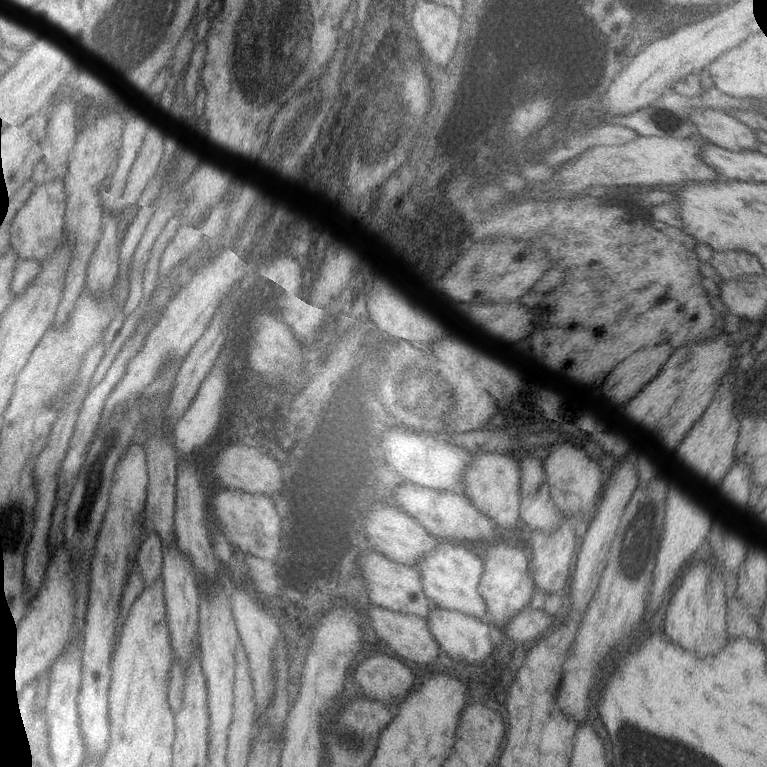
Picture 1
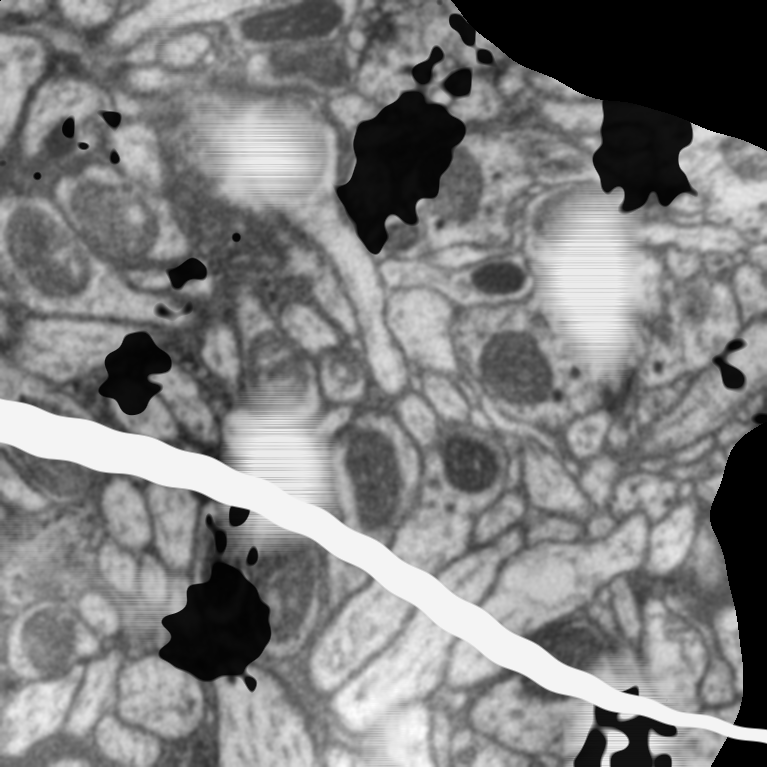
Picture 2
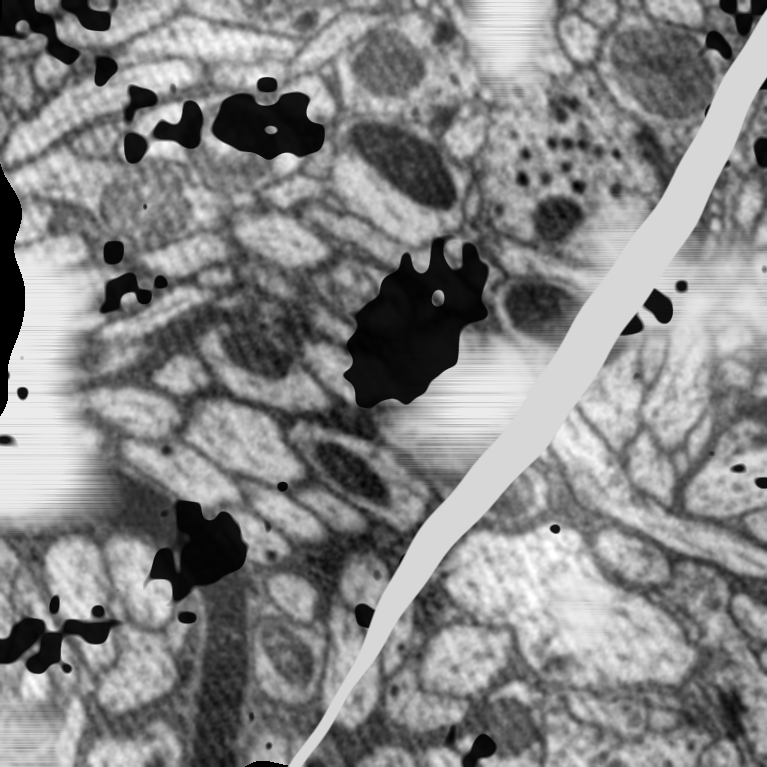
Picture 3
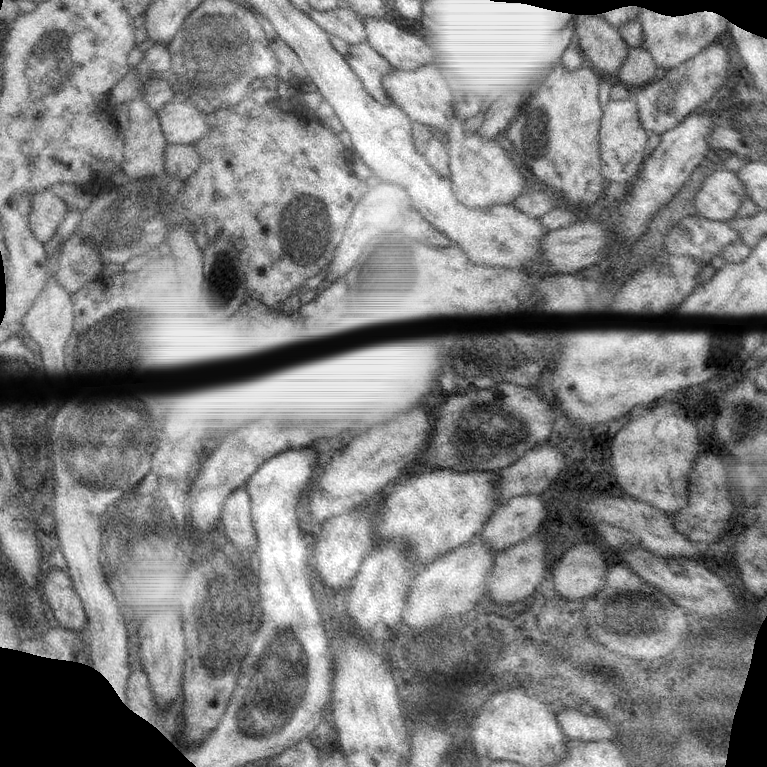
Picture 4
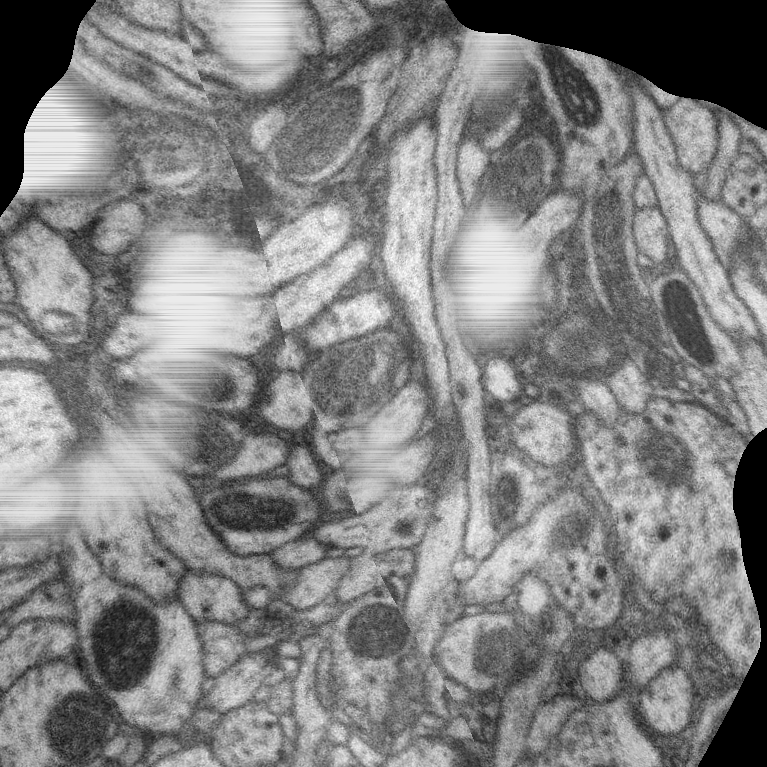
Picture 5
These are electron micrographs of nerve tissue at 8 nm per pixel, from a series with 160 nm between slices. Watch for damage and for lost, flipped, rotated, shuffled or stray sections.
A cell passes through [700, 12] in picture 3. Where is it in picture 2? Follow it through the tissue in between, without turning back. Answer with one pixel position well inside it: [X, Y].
[754, 299]

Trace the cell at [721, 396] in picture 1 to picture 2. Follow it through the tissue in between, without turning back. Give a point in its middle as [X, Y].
[479, 761]

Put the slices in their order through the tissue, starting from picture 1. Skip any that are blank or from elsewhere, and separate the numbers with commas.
1, 5, 2, 4, 3

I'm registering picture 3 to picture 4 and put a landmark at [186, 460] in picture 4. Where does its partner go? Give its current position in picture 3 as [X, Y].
[234, 228]

